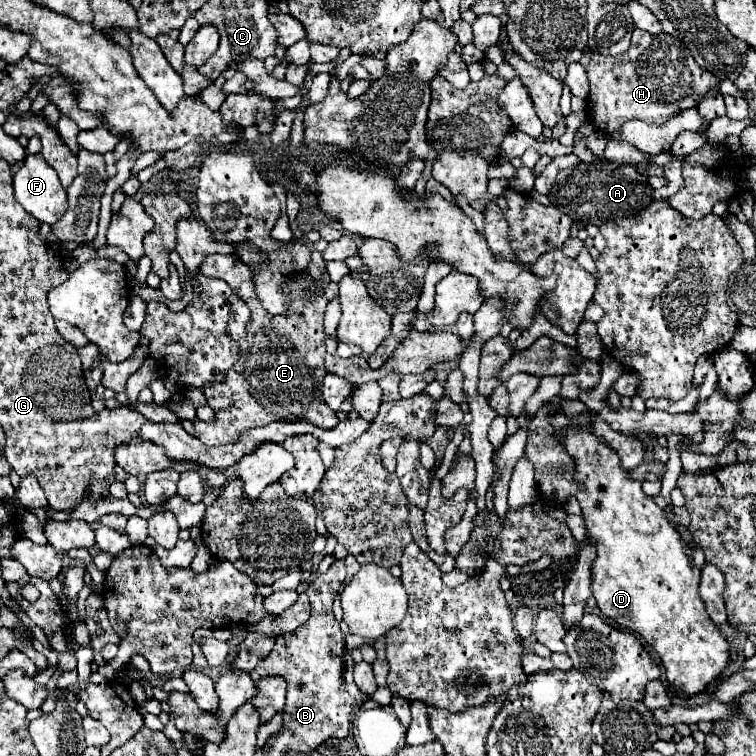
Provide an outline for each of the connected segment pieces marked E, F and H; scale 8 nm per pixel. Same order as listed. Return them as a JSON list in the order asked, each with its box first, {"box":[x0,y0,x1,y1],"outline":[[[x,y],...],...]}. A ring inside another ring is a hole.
[{"box":[193,255,339,445],"outline":[[[209,255],[201,263],[201,273],[205,277],[217,277],[227,281],[227,285],[247,303],[251,309],[251,321],[247,325],[247,337],[241,341],[239,361],[229,369],[225,381],[205,385],[207,405],[215,411],[215,423],[193,421],[195,437],[209,445],[225,445],[235,441],[241,431],[263,427],[271,421],[309,421],[321,429],[333,429],[339,423],[337,411],[329,409],[317,395],[315,381],[323,381],[325,369],[325,333],[323,333],[323,313],[327,299],[325,295],[311,297],[309,287],[312,279],[303,275],[297,281],[289,281],[285,294],[291,305],[289,315],[269,315],[255,295],[253,273],[237,255]]]},{"box":[13,153,67,223],"outline":[[[41,153],[29,155],[13,177],[15,199],[41,223],[57,223],[67,209],[67,191]]]},{"box":[585,29,719,133],"outline":[[[641,29],[633,31],[631,47],[625,53],[615,57],[593,53],[585,69],[591,85],[591,117],[601,133],[613,133],[631,119],[665,123],[673,113],[697,107],[709,87],[719,83],[713,73],[707,73],[695,63],[689,49],[673,43],[665,35],[653,37]]]}]

